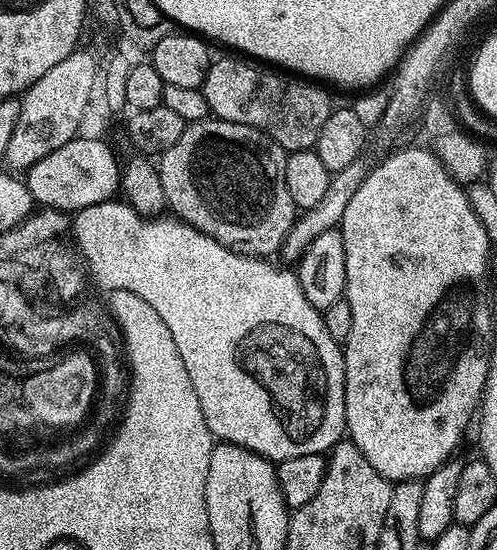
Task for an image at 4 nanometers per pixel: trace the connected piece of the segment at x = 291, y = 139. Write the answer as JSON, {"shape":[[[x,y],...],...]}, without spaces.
{"shape":[[[224,57],[210,62],[207,77],[200,88],[207,97],[210,112],[223,121],[251,125],[259,129],[263,134],[270,135],[280,147],[285,148],[286,152],[316,148],[319,129],[323,129],[323,121],[327,121],[329,114],[335,109],[335,103],[329,100],[328,93],[324,91],[326,88],[320,82],[310,81],[308,78],[298,77],[281,69],[274,69],[264,62],[250,61],[245,57],[237,58],[241,59]]]}

